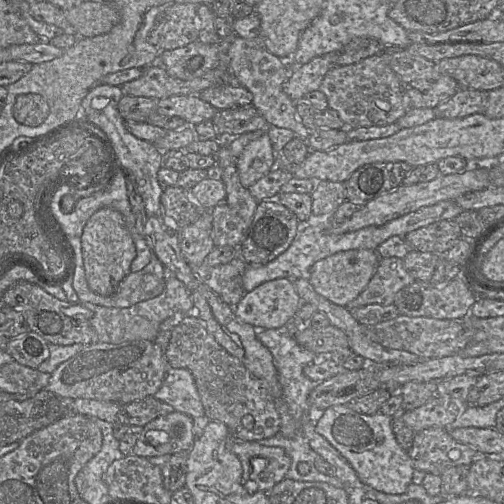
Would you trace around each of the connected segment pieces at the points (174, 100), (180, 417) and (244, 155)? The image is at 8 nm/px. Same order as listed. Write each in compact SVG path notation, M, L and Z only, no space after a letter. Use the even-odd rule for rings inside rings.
M173 95L157 100L156 111L160 115L180 117L188 126L213 120L217 109L199 95Z
M168 409L143 427L132 453L149 458L189 452L196 437L194 419L187 414Z
M264 132L244 148L237 160L242 186L249 189L277 164L278 156L273 150L268 133Z

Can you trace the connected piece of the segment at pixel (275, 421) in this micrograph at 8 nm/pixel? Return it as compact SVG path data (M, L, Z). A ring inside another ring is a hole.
M184 315L171 330L165 355L172 368L188 369L193 375L205 415L224 423L230 437L238 441L260 441L280 432L281 421L276 400L267 385L254 377L239 359L228 353L195 315Z

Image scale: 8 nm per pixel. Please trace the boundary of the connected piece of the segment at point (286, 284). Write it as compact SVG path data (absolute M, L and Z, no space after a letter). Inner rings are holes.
M279 278L246 292L234 312L257 330L278 329L294 320L301 304L293 282Z

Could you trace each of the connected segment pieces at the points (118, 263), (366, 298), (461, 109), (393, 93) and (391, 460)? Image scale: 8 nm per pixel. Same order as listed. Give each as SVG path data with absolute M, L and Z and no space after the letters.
M111 208L97 210L83 229L81 243L89 288L102 296L112 295L119 283L131 272L131 263L136 257L136 247L123 216Z
M380 258L375 274L366 288L347 305L355 310L369 304L388 306L394 303L396 294L414 281L404 267L403 259Z
M460 88L456 94L435 107L435 117L462 118L484 113L488 105L488 91Z
M382 53L358 63L331 68L319 89L326 96L328 107L338 113L346 128L389 125L408 110L408 99L400 81Z
M334 405L324 411L310 407L309 419L324 437L352 466L361 482L385 494L403 494L412 483L414 468L406 451L398 444L392 430L392 418L378 412L359 414L347 405Z

